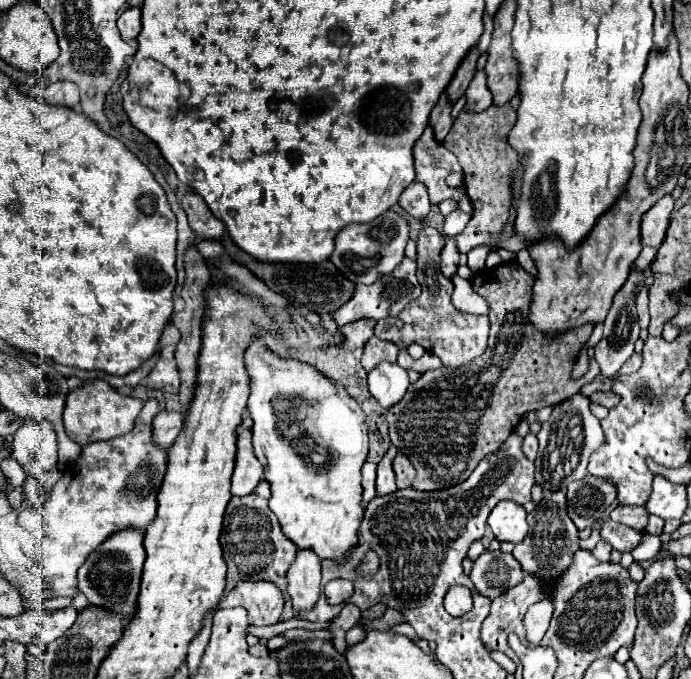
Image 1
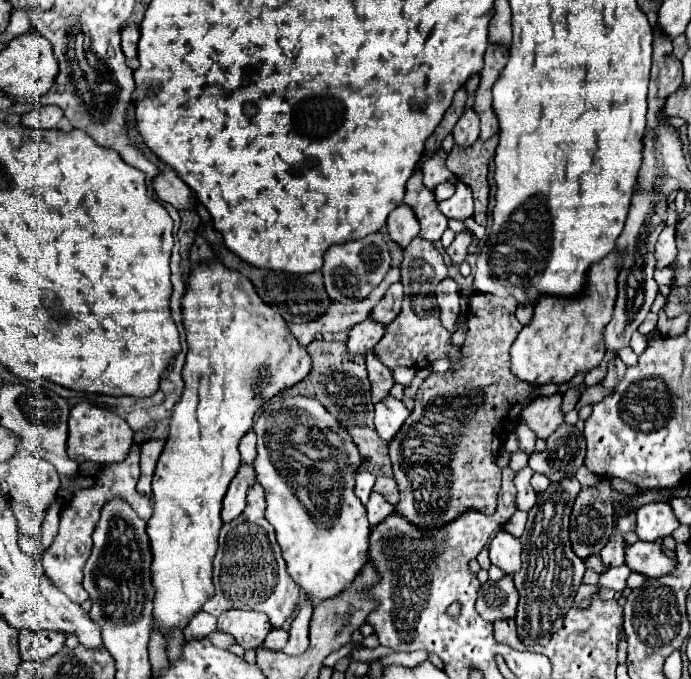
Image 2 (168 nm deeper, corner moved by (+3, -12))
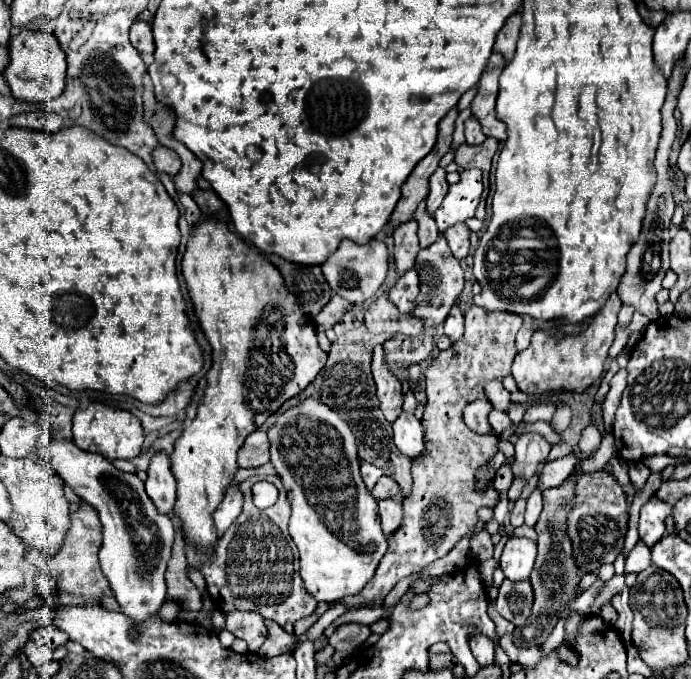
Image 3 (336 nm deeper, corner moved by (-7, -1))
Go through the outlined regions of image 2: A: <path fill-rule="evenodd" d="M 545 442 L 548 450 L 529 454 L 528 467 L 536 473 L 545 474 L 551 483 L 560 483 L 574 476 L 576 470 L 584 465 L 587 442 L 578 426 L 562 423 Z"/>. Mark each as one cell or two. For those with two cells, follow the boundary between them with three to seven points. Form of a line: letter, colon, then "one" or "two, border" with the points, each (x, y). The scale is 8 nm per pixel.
A: one

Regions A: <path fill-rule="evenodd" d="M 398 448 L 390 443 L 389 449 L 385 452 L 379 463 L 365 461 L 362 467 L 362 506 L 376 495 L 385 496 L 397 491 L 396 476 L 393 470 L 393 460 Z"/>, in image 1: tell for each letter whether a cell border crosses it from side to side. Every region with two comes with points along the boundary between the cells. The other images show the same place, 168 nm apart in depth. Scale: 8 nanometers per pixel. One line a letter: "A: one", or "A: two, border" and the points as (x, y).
A: two, border (378, 463), (375, 469), (376, 494)

